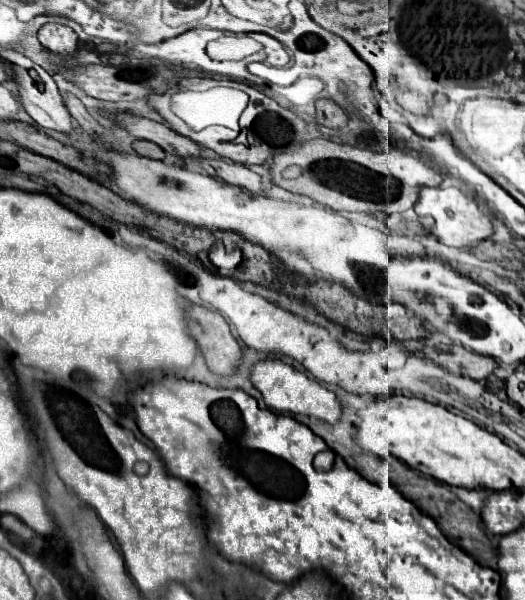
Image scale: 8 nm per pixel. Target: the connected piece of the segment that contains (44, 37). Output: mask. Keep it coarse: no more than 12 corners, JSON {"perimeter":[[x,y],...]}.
{"perimeter":[[44,24],[38,38],[58,54],[76,54],[78,36],[64,24]]}

